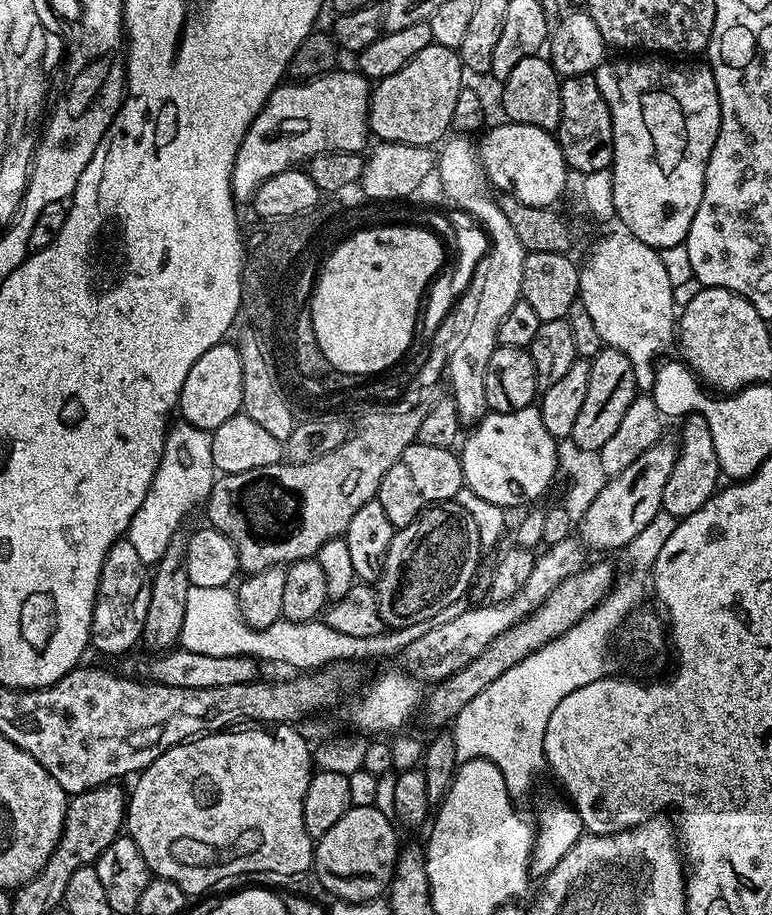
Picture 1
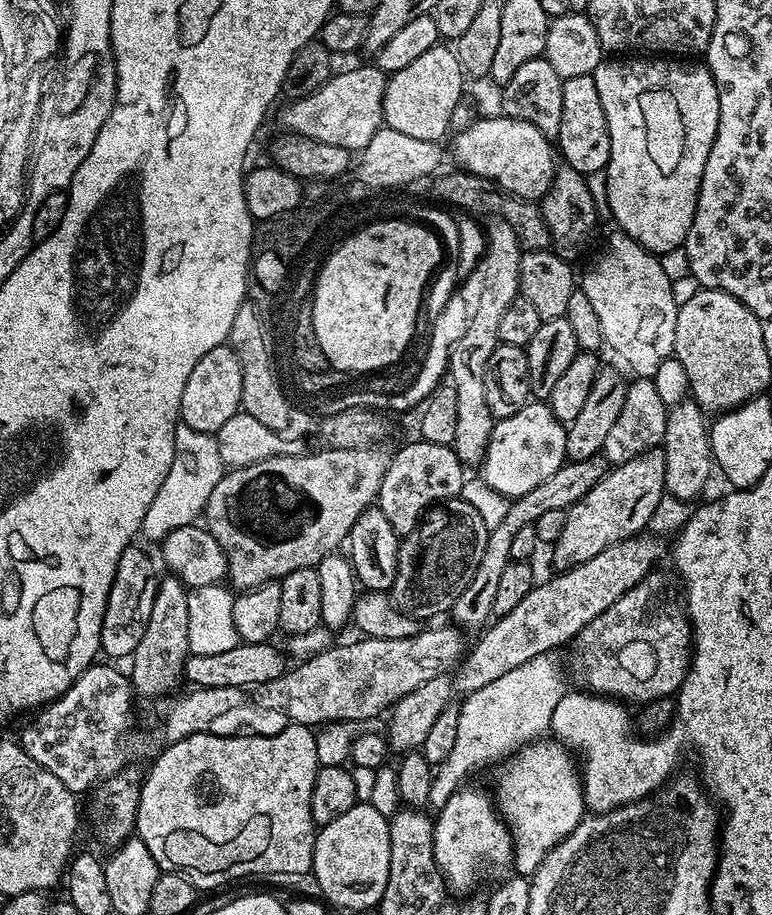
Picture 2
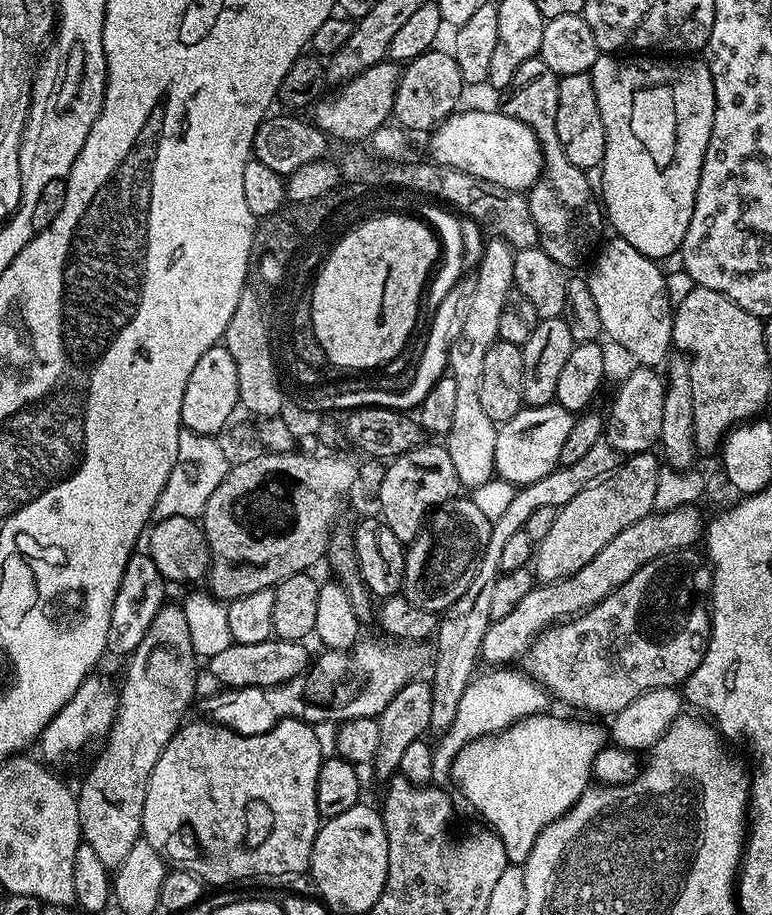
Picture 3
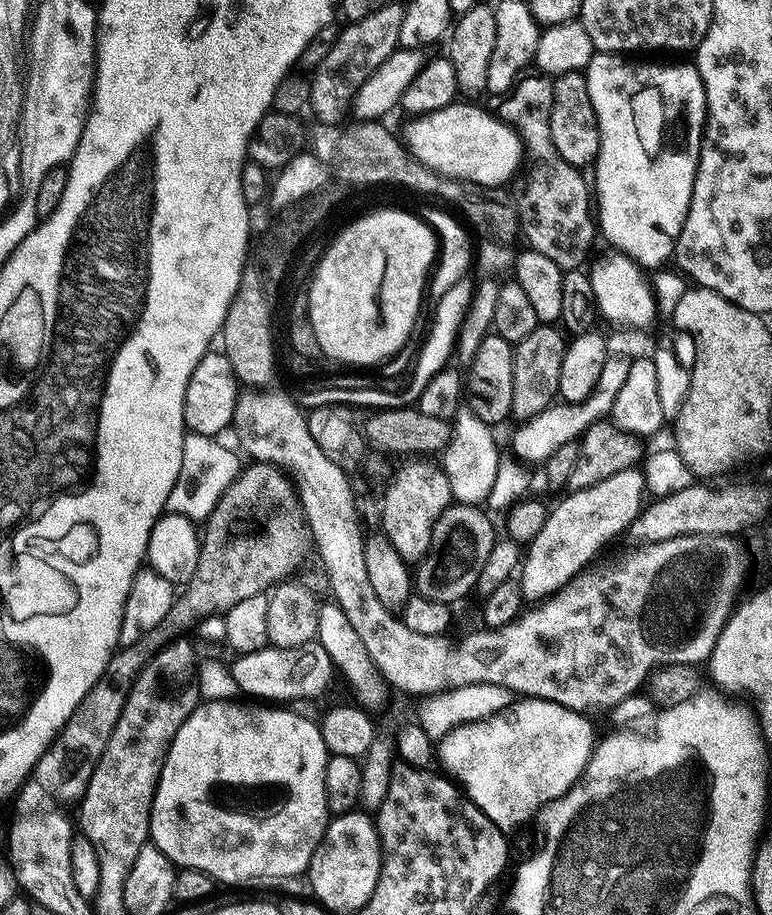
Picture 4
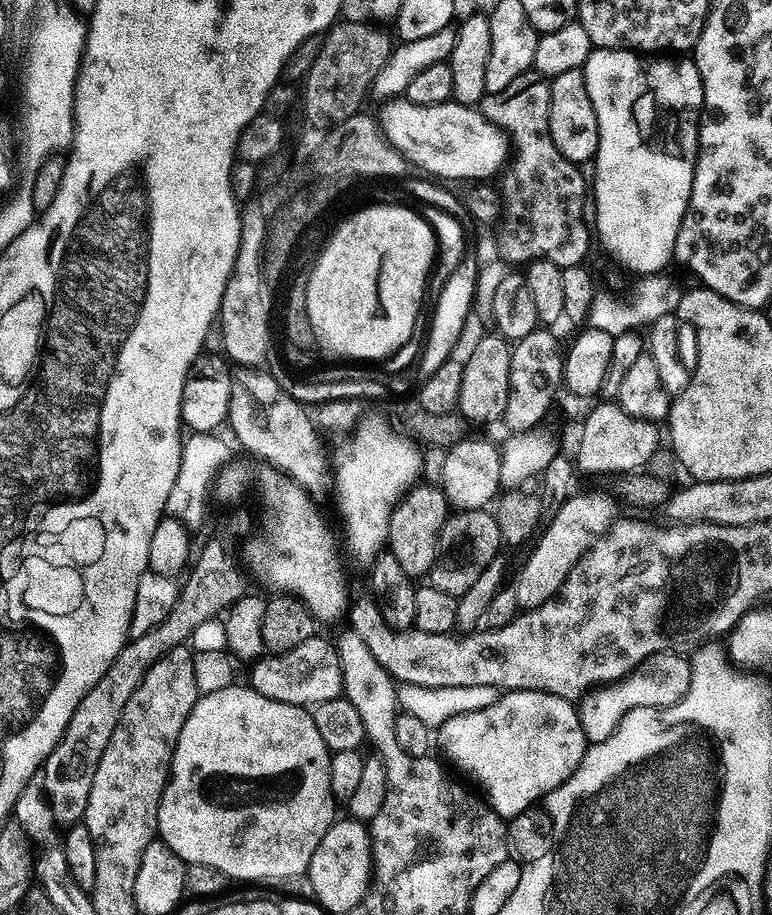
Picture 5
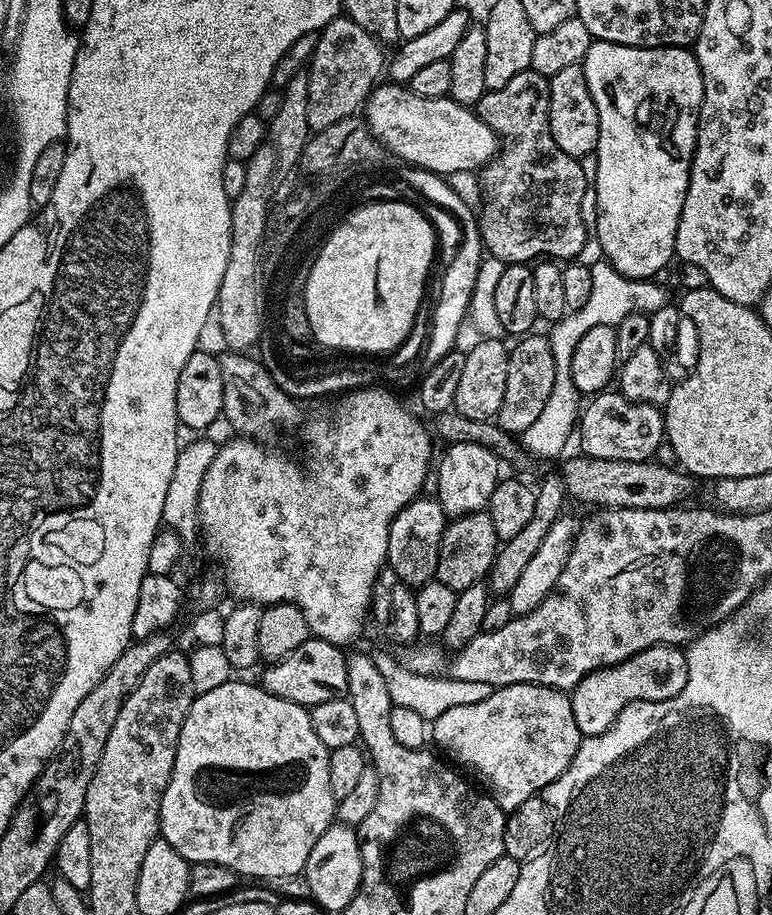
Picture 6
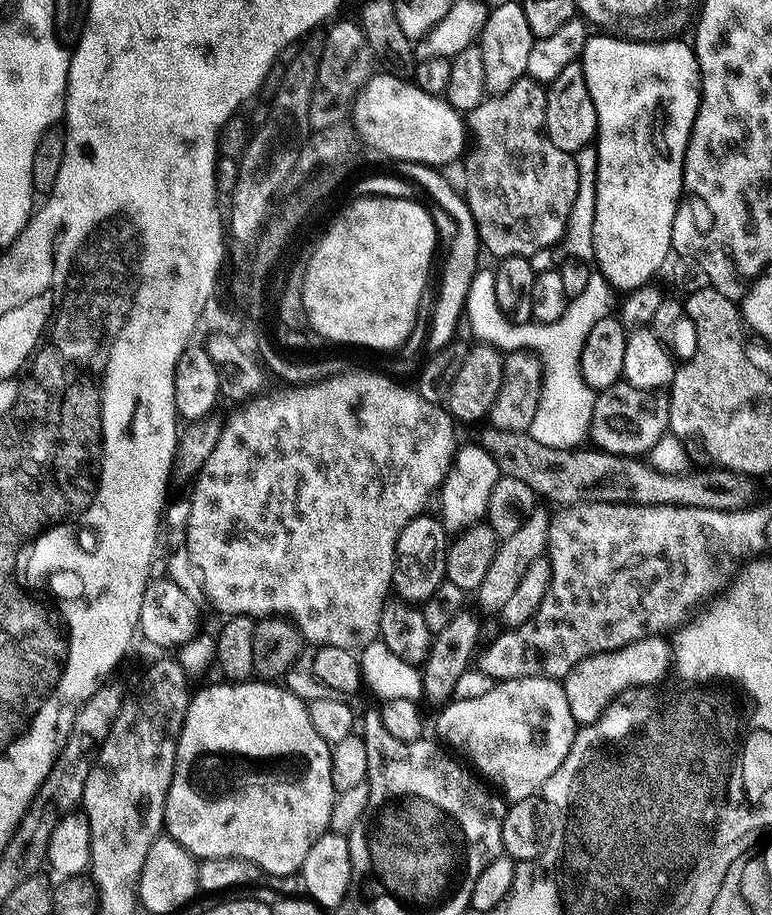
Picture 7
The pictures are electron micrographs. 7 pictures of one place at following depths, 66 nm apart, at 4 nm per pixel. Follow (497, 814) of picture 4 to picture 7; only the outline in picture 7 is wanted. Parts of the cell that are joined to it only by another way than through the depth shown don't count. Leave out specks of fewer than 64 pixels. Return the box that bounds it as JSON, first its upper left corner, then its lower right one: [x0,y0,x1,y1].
[436,676,578,802]

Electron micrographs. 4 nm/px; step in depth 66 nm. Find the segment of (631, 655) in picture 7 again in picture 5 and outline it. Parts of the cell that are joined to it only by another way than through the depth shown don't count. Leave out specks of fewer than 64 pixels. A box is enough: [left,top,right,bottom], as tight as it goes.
[578,653,692,744]

